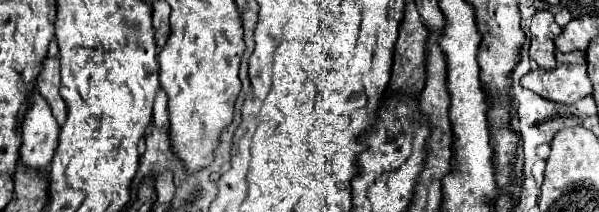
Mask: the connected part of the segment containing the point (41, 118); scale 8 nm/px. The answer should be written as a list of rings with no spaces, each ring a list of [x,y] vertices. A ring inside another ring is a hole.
[[[35,93],[23,121],[23,145],[19,149],[23,167],[45,171],[59,143],[59,125],[47,107],[47,101]]]

